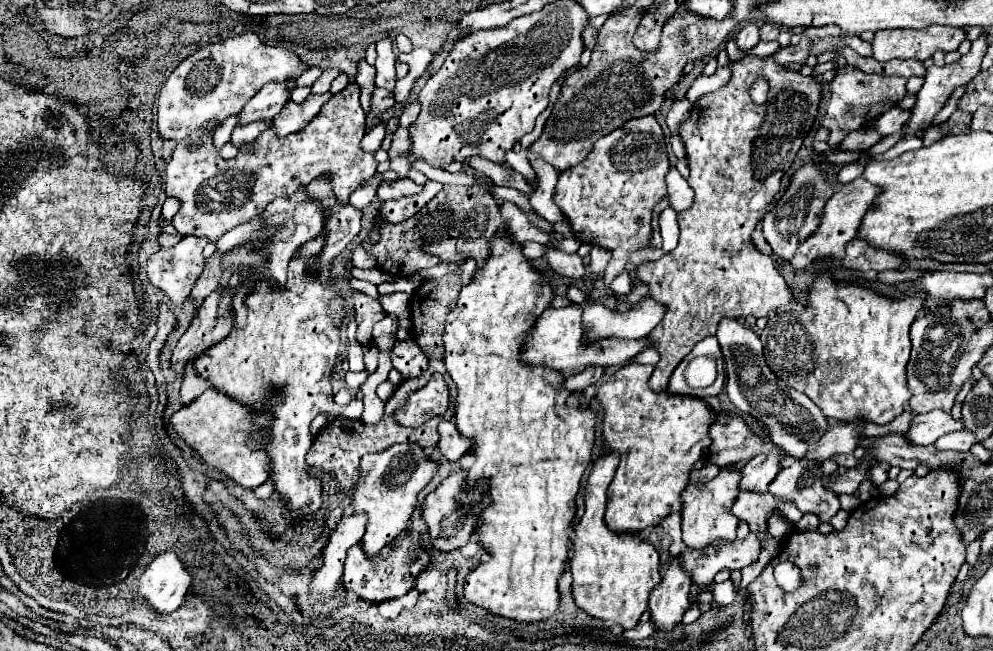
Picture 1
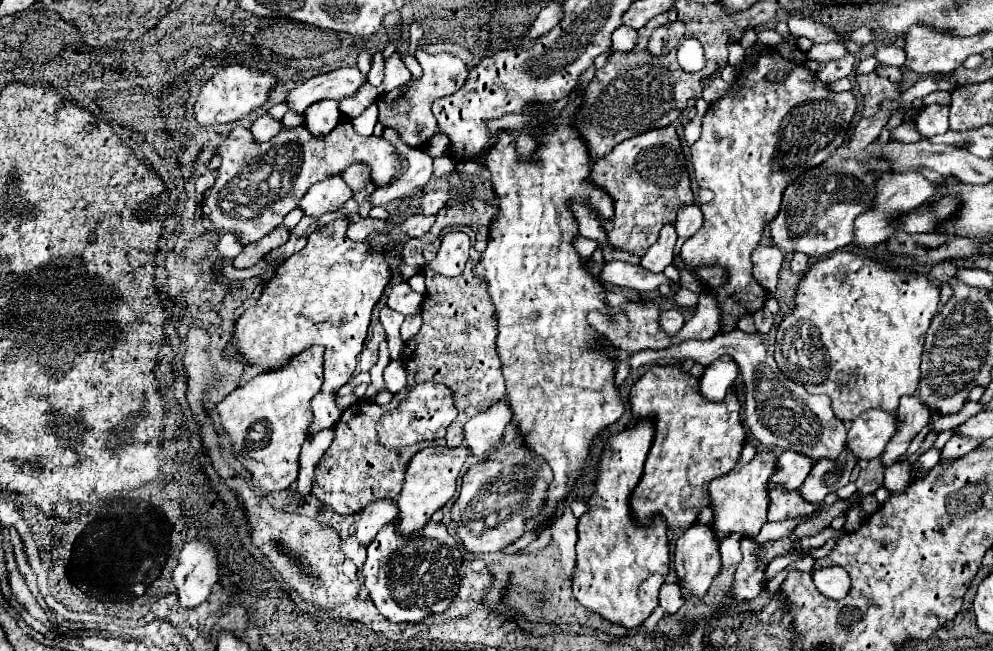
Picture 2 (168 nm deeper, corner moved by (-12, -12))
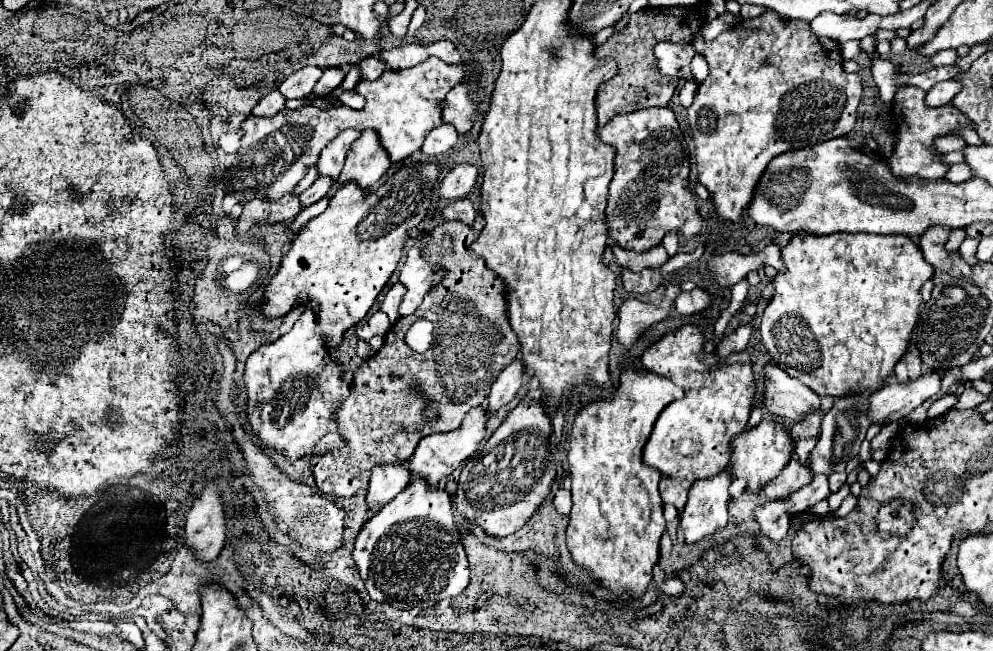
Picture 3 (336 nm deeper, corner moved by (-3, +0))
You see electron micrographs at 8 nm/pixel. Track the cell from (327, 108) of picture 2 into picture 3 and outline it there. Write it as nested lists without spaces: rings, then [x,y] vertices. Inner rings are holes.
[[[339,67],[327,69],[327,71],[323,73],[323,77],[321,77],[321,81],[315,85],[313,93],[315,93],[317,97],[327,95],[329,91],[333,91],[333,89],[343,81],[343,77],[345,77],[345,71],[343,71],[343,69],[339,69]]]

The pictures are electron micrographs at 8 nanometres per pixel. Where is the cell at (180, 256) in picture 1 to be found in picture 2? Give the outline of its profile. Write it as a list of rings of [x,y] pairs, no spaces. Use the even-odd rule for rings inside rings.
[[[224,233],[220,237],[220,243],[216,247],[216,251],[222,255],[222,257],[228,257],[228,259],[234,259],[236,255],[240,255],[240,251],[244,249],[244,245],[240,243],[240,239],[236,239],[236,235],[228,235]]]

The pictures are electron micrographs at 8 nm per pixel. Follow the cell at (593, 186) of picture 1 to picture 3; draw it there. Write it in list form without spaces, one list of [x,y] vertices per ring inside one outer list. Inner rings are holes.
[[[651,107],[619,115],[599,129],[597,137],[615,149],[615,175],[609,185],[607,205],[609,233],[615,243],[641,253],[659,245],[671,229],[681,229],[685,237],[695,237],[701,231],[703,219],[697,211],[695,195],[687,189],[689,157],[671,109]]]

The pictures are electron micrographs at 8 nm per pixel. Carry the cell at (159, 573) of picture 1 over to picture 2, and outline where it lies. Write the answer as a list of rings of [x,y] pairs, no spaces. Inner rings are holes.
[[[194,539],[180,549],[172,587],[182,607],[198,607],[208,599],[212,583],[218,581],[218,567],[218,551],[210,539]]]

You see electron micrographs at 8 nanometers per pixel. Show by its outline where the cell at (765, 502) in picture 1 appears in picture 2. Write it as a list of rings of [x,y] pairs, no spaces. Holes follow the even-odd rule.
[[[784,487],[770,489],[768,521],[794,519],[800,515],[810,515],[812,511],[816,511],[816,505],[808,503],[798,491],[784,491]]]

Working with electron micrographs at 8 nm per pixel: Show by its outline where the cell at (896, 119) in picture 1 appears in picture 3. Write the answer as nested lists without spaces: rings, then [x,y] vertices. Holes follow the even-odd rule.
[[[949,79],[949,81],[943,81],[943,83],[937,83],[935,87],[931,87],[927,91],[927,97],[925,97],[925,105],[927,107],[939,107],[939,105],[947,105],[953,95],[959,91],[961,83]]]

